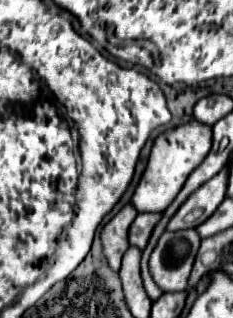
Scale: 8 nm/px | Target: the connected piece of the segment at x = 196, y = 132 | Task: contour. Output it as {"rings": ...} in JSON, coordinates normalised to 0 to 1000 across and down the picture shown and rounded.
{"rings":[[[841,377],[687,421],[661,440],[627,535],[575,597],[575,616],[567,616],[575,654],[592,667],[704,667],[721,642],[755,623],[773,591],[790,585],[807,547],[884,497],[884,484],[901,478],[901,459],[910,459],[910,403]]]}

